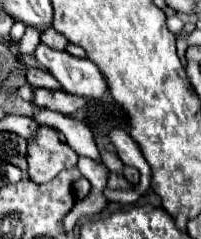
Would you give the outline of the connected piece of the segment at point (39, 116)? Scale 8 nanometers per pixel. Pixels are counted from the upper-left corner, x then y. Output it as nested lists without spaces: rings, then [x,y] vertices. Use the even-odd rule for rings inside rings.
[[[37,110],[37,114],[33,114],[31,118],[35,118],[39,124],[43,126],[53,126],[57,128],[59,132],[65,134],[67,138],[67,144],[79,154],[79,156],[87,156],[91,160],[95,160],[97,164],[103,164],[101,160],[101,154],[95,146],[95,140],[91,136],[91,130],[79,122],[79,120],[73,120],[69,116],[63,116],[59,112],[51,112],[51,110]]]

